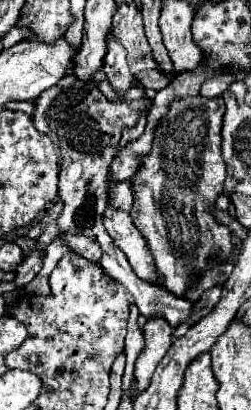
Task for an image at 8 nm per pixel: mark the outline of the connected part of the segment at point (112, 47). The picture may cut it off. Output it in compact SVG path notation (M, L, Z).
M109 32L107 38L107 54L103 60L103 70L107 74L107 80L111 82L113 90L123 98L123 94L127 92L127 88L133 82L133 74L129 72L127 66L127 50L123 50L123 46L119 46L119 40Z

